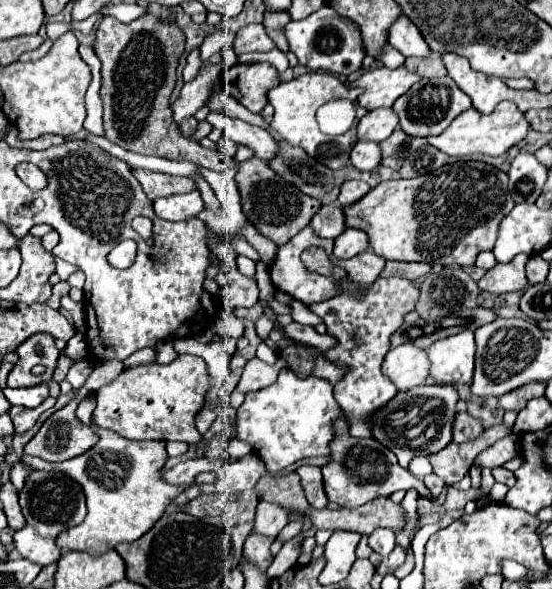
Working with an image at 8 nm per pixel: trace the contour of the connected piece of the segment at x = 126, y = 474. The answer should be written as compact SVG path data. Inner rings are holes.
M96 425L92 427L100 435L100 441L80 457L62 463L48 463L38 457L22 455L24 465L32 469L64 471L84 487L88 515L84 523L58 535L58 547L62 551L104 553L114 549L118 543L136 541L162 517L170 497L176 497L186 489L186 485L170 485L162 477L162 467L168 459L164 441L130 441L116 435L114 431L100 429Z

